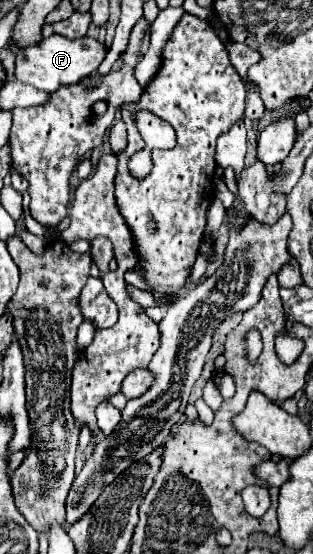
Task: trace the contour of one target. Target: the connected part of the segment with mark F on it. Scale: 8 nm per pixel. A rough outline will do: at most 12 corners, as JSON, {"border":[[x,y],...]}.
{"border":[[52,34],[16,54],[16,78],[44,92],[96,72],[108,48]]}

